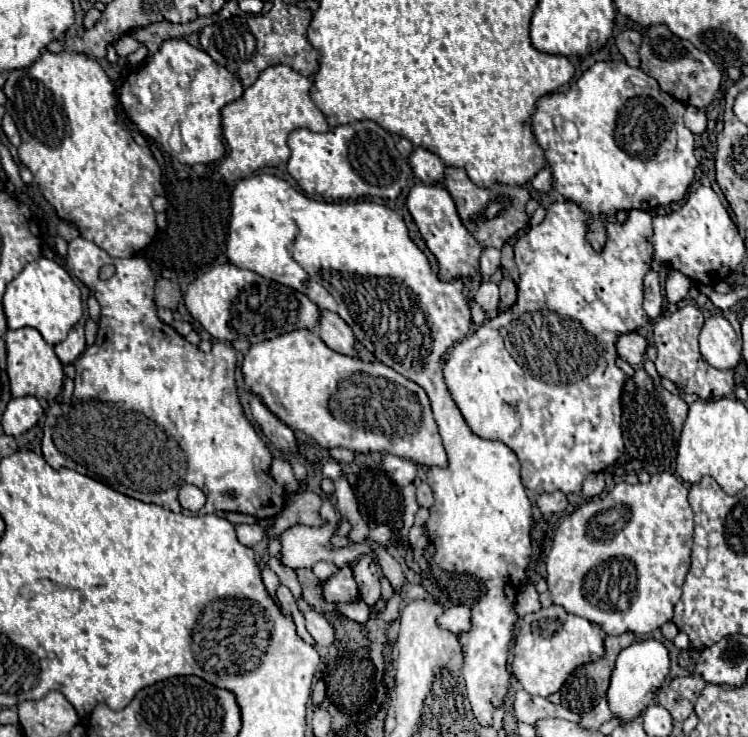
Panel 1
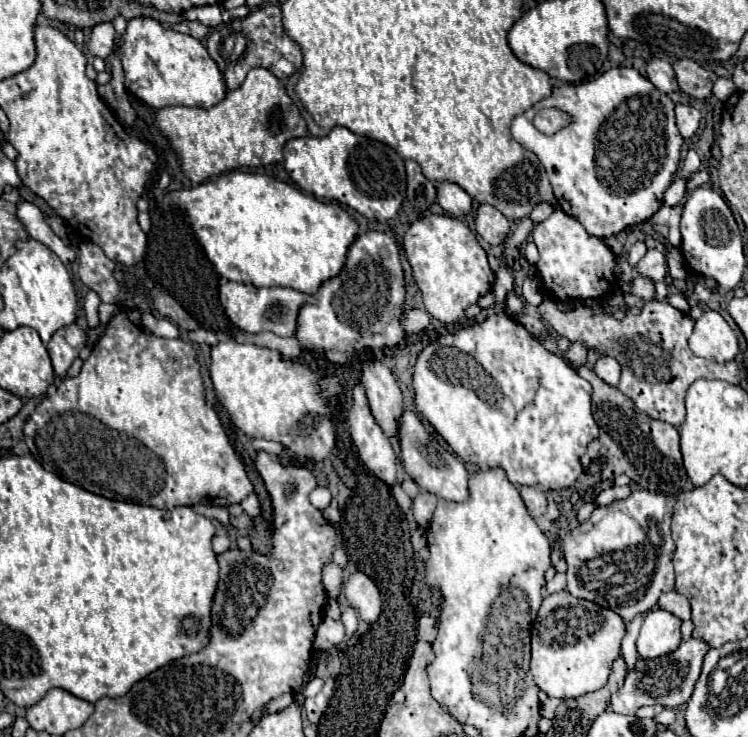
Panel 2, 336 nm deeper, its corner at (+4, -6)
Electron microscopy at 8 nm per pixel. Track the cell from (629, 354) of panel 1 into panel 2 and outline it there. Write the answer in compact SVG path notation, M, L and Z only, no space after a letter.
M599 357L593 371L597 373L599 379L603 379L607 385L613 385L617 387L619 385L619 375L621 375L621 367L615 359L609 359L609 357Z

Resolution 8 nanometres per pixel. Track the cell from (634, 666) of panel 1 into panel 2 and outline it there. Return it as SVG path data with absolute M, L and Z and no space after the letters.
M661 607L645 615L637 637L637 651L641 659L655 659L675 651L681 643L681 619Z

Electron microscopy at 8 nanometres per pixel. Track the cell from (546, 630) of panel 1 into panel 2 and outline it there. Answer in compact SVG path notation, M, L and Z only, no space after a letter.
M569 591L545 595L539 615L531 627L531 647L533 647L531 673L537 687L545 691L549 697L559 697L559 699L569 699L569 697L577 699L585 693L601 689L607 683L611 663L621 655L621 639L625 637L625 633L627 633L627 623L621 619L621 615L617 615L611 609L605 609L585 599L577 599Z

